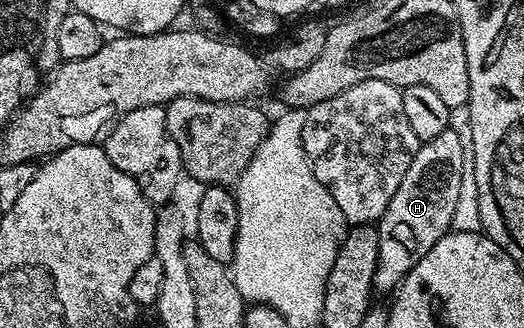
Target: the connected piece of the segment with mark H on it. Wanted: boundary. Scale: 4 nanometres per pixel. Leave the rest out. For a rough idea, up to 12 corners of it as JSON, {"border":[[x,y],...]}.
{"border":[[467,142],[420,143],[376,223],[379,263],[450,233]]}

